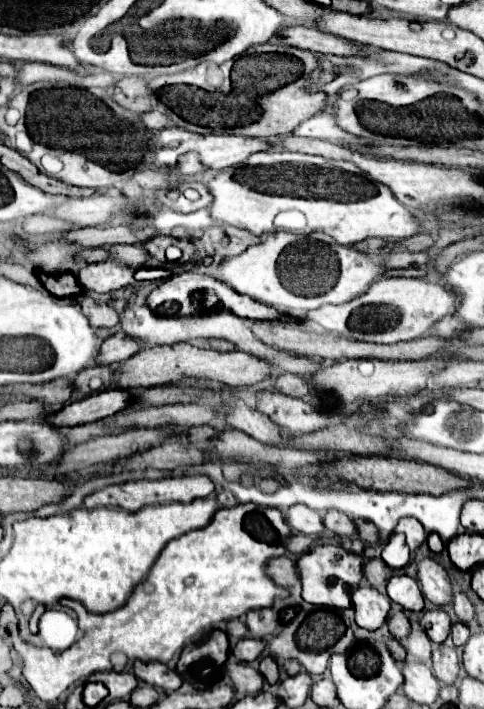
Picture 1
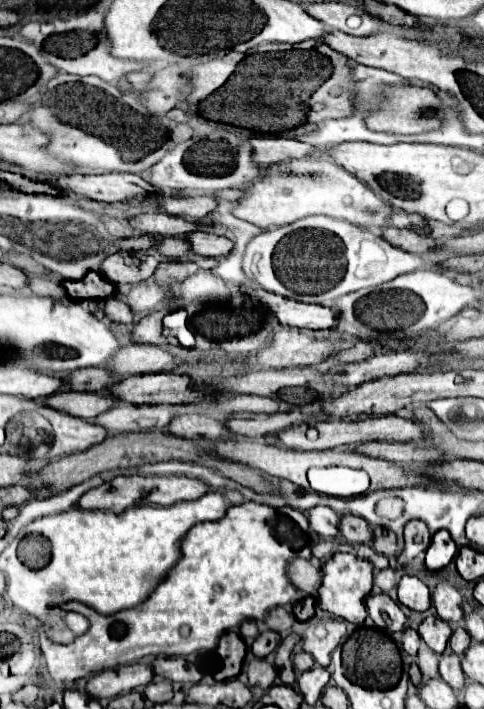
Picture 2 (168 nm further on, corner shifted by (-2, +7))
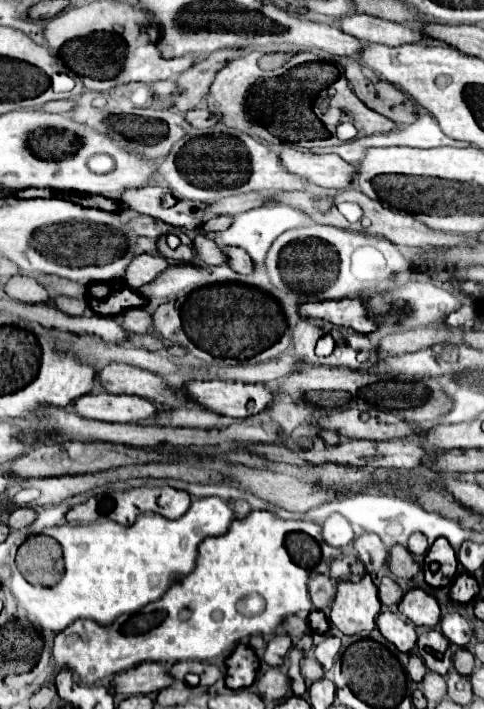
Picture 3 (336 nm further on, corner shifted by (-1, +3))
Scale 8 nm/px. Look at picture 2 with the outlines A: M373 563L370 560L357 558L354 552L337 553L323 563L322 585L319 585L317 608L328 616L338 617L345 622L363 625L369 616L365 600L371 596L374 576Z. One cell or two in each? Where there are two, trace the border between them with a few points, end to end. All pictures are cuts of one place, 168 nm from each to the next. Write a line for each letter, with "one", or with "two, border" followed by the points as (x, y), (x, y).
A: one

